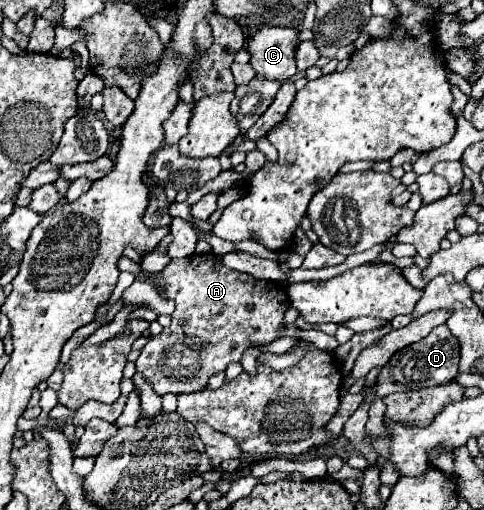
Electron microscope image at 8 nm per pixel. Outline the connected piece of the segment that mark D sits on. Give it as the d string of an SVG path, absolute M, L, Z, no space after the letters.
M442 324L434 328L426 338L414 342L402 350L398 350L388 364L382 366L378 374L378 398L382 400L390 392L408 392L414 388L428 388L434 384L444 384L446 380L454 380L458 374L458 360L460 360L460 346L458 340L450 334L450 330Z

